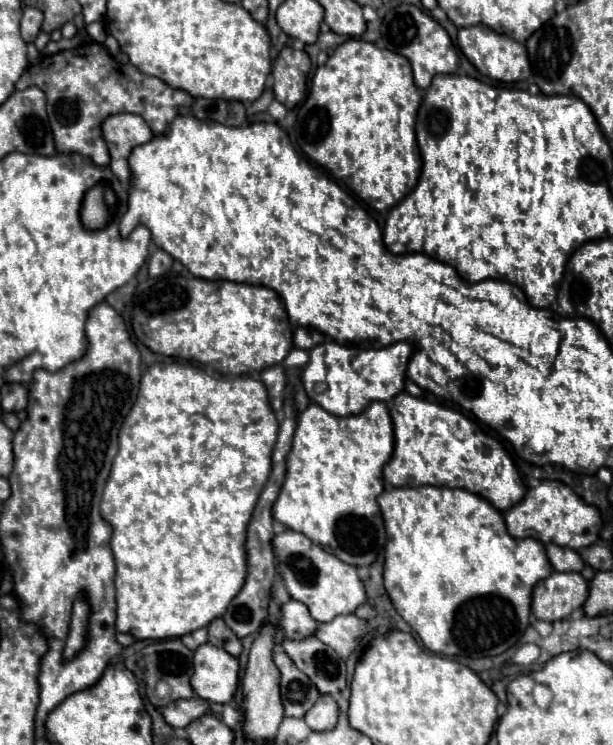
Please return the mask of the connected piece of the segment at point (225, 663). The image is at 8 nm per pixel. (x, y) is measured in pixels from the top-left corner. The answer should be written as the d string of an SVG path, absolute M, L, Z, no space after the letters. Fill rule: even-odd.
M206 643L194 651L194 675L190 685L200 699L228 703L238 687L238 669L236 657Z

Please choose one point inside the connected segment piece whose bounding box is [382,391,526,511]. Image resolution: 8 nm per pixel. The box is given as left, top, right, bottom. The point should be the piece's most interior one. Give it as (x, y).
(433, 445)

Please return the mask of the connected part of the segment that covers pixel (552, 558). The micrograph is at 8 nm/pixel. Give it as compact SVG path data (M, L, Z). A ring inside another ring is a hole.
M548 545L546 555L554 571L582 571L584 569L584 561L574 549L564 549L560 545Z

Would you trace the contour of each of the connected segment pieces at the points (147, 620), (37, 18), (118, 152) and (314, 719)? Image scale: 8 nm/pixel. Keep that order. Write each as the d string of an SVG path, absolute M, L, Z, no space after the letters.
M156 363L142 373L138 399L126 415L120 433L118 433L118 455L112 461L110 477L104 487L100 513L102 519L112 525L110 549L116 561L116 631L128 633L134 639L168 639L182 637L190 631L206 627L212 619L220 617L224 609L230 605L232 597L240 591L246 577L246 557L244 557L244 529L248 527L252 509L268 481L272 467L272 449L276 443L278 421L268 409L268 393L264 393L264 385L252 377L212 377L202 367L184 365L184 363Z
M24 7L20 31L22 31L22 39L26 43L30 43L30 41L34 41L38 37L40 25L42 25L42 13L40 13L40 9L36 9L36 7Z
M120 113L112 115L102 125L104 139L110 149L110 169L122 183L130 183L132 173L128 165L128 157L134 147L148 143L154 135L146 121L134 113Z
M320 695L312 709L304 715L310 729L332 729L336 725L336 701L332 695Z

